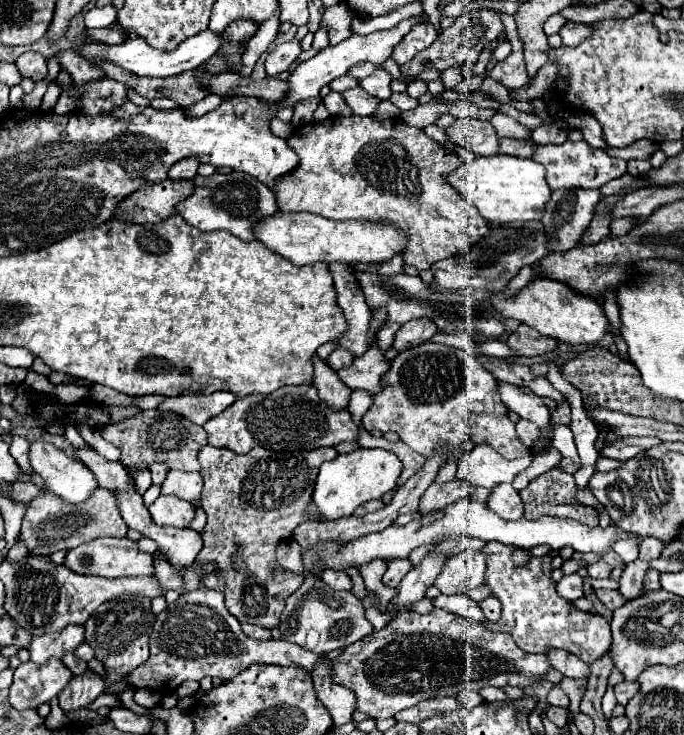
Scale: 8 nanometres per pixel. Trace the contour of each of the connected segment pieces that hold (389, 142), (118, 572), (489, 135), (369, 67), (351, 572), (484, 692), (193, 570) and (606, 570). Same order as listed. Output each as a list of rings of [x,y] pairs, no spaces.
[[[329,117],[319,123],[307,123],[299,127],[287,143],[299,155],[299,167],[277,181],[275,197],[281,211],[309,211],[323,215],[335,221],[383,221],[391,223],[405,233],[407,243],[401,251],[405,265],[415,267],[417,271],[431,269],[433,263],[473,249],[473,243],[479,243],[489,235],[489,223],[477,213],[477,209],[453,189],[445,177],[461,165],[461,159],[455,153],[449,153],[439,143],[429,139],[423,129],[409,127],[401,119],[377,121],[373,117]]]
[[[101,537],[101,539],[87,543],[87,545],[79,545],[67,553],[65,565],[81,575],[99,575],[99,577],[109,577],[109,579],[153,575],[153,555],[139,551],[137,543],[127,537],[125,539]]]
[[[455,119],[455,123],[445,133],[453,143],[469,147],[475,155],[483,155],[483,157],[497,155],[499,137],[489,121]]]
[[[357,63],[349,69],[349,75],[351,77],[357,77],[357,79],[365,79],[367,75],[371,75],[375,71],[375,65],[373,63]]]
[[[348,568],[346,569],[347,574],[352,580],[352,593],[359,599],[364,599],[367,594],[368,590],[365,586],[364,580],[362,579],[358,569],[356,568]]]
[[[483,687],[483,689],[479,689],[479,695],[485,701],[503,701],[503,699],[507,699],[507,695],[497,687]]]
[[[193,563],[189,569],[181,571],[181,577],[185,581],[185,587],[187,591],[193,591],[201,585],[201,579],[207,575],[207,573],[213,573],[215,571],[215,565],[213,563],[207,563],[207,565],[199,565],[199,563]]]
[[[597,561],[597,563],[593,563],[593,565],[589,565],[589,575],[593,577],[593,579],[609,579],[609,575],[611,575],[611,571],[613,571],[613,567],[609,565],[609,563],[603,563],[603,561]]]

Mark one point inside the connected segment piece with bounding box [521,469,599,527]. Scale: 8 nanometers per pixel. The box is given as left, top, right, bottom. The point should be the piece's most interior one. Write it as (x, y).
(554, 493)

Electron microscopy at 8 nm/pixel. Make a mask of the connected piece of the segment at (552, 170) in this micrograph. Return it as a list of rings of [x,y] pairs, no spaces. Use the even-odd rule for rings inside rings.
[[[567,141],[563,145],[537,145],[537,151],[533,153],[533,161],[541,163],[545,167],[545,177],[551,187],[551,191],[557,189],[599,189],[611,179],[617,179],[625,175],[627,163],[617,157],[609,157],[603,149],[593,149],[587,145],[587,141]]]

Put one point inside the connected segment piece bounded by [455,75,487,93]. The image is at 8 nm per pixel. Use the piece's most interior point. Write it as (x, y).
(472, 84)

